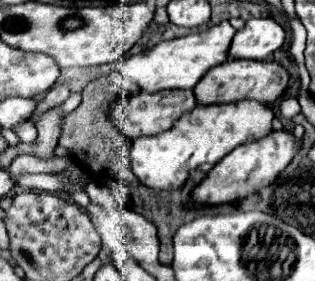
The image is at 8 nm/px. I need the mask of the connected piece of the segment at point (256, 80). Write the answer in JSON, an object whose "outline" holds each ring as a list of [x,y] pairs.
{"outline":[[[230,58],[224,64],[208,70],[200,84],[194,88],[196,100],[202,104],[238,102],[238,100],[258,100],[262,104],[274,104],[290,88],[290,72],[278,62],[258,62],[258,60],[238,60]]]}

